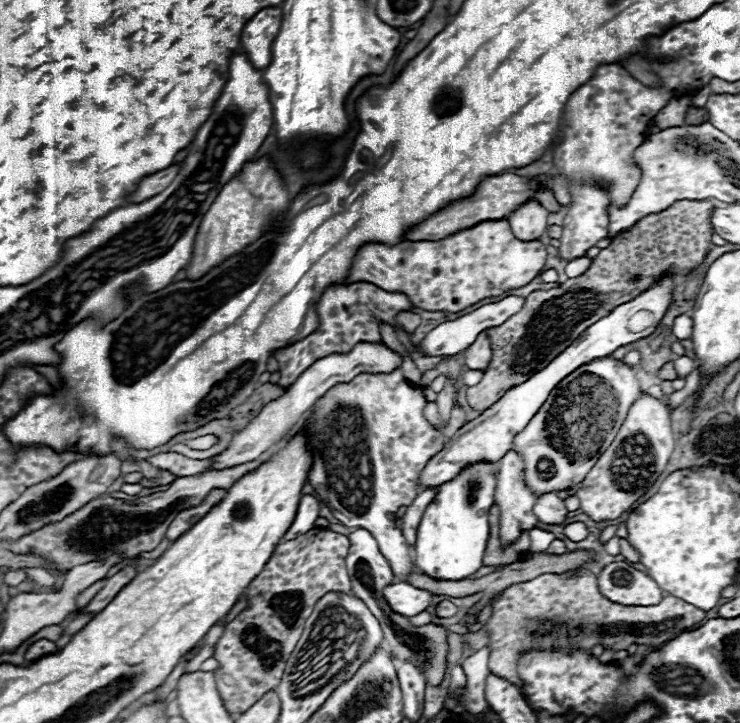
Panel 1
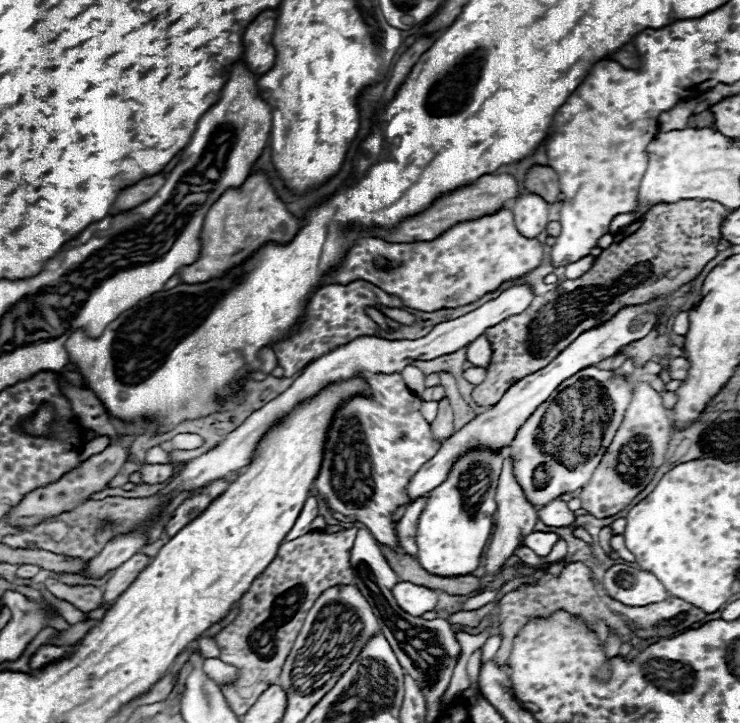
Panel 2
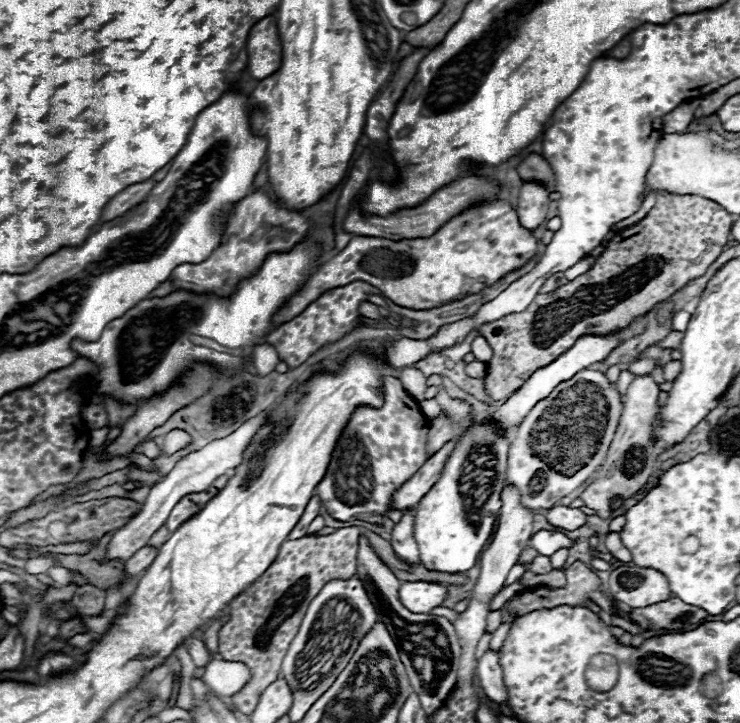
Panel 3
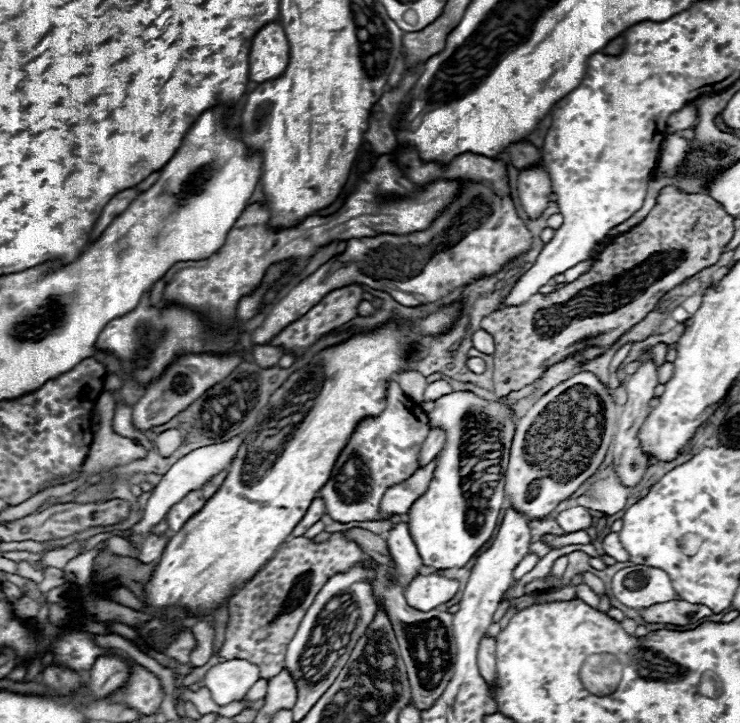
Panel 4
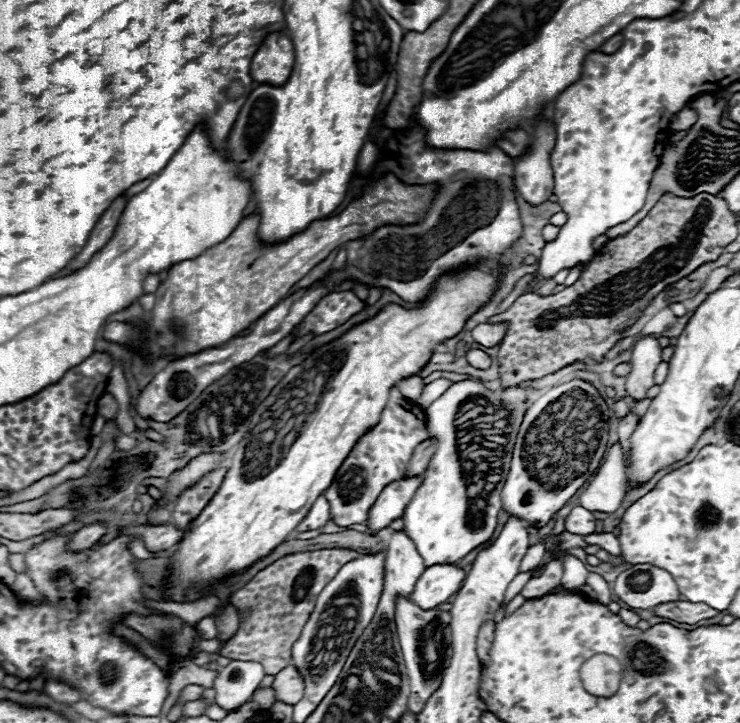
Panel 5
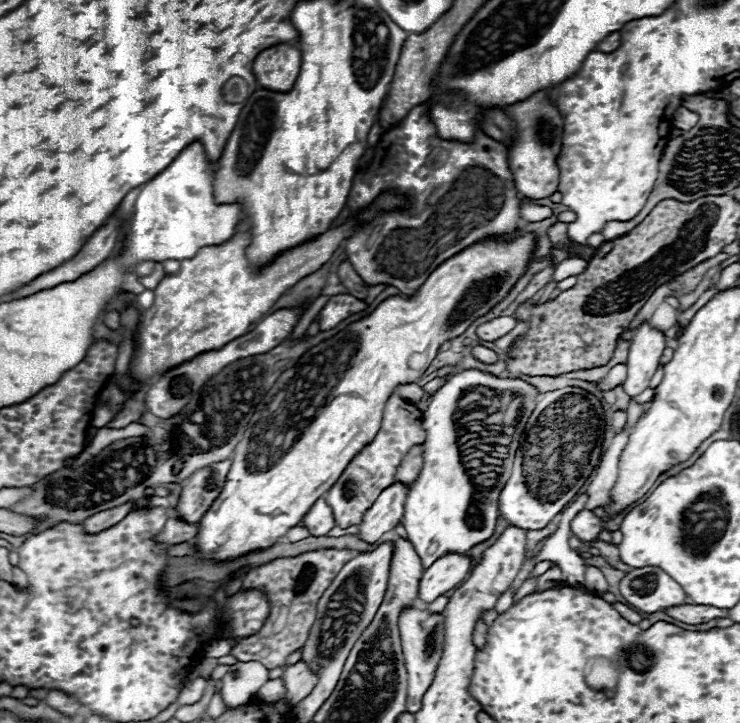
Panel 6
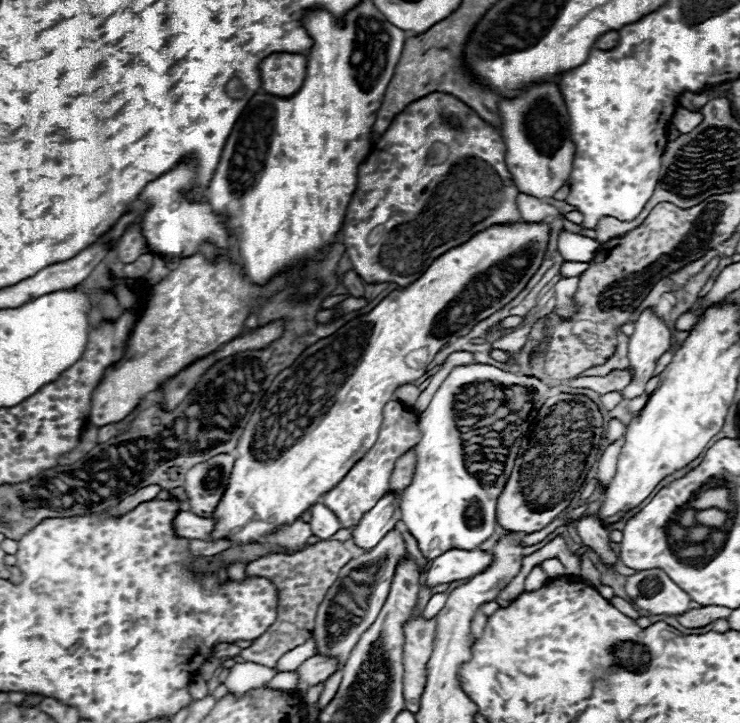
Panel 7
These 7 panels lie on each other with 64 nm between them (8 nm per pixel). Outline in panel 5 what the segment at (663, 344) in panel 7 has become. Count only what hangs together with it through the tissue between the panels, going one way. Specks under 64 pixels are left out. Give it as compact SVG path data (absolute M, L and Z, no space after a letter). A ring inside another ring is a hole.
M642 336L632 348L632 372L626 376L626 394L634 400L644 400L646 390L654 386L656 366L662 362L658 338Z

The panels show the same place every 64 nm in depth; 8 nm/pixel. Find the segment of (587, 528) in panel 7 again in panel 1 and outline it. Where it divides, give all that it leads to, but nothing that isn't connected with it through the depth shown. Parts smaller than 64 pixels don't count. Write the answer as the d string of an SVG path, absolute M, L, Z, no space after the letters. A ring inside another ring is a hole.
M544 494L542 498L538 498L534 504L534 512L544 524L564 524L568 516L564 500L560 500L556 494Z

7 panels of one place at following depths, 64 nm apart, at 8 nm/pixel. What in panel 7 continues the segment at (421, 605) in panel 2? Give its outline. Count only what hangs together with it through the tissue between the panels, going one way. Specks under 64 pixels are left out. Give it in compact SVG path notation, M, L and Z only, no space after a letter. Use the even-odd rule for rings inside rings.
M456 548L448 550L434 560L432 568L426 574L426 584L432 588L454 580L470 580L472 576L484 572L492 564L492 560L492 552L484 552L480 548L470 552Z

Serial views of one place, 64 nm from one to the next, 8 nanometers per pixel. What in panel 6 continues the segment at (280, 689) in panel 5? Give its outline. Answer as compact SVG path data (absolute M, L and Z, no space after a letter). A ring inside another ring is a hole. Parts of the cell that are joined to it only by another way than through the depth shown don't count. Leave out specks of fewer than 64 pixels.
M298 662L298 664L290 666L282 674L282 678L286 682L286 696L284 698L292 704L298 704L300 700L304 700L318 682L318 674L312 672L306 662Z

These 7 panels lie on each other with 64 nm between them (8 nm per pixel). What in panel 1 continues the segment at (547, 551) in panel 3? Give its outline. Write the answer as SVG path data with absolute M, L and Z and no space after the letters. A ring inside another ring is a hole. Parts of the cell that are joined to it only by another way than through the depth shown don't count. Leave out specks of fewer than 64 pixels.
M534 528L530 532L530 552L546 552L550 542L554 540L554 534L552 532L546 532L546 530L538 530Z

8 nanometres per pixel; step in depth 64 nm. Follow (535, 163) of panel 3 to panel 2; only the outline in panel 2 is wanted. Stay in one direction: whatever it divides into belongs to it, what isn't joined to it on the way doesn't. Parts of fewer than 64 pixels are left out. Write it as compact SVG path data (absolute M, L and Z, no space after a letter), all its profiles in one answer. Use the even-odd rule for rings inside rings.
M532 166L526 172L522 184L528 192L540 194L548 204L558 202L558 194L560 194L558 180L556 180L556 172L550 166Z

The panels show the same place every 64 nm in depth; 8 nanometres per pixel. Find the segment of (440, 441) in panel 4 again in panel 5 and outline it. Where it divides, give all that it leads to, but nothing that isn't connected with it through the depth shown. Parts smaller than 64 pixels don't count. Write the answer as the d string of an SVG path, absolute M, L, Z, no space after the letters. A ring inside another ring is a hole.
M424 440L424 444L418 444L416 452L412 454L412 460L408 462L408 474L406 474L406 478L420 476L426 470L426 466L428 466L434 450L436 450L434 440Z

